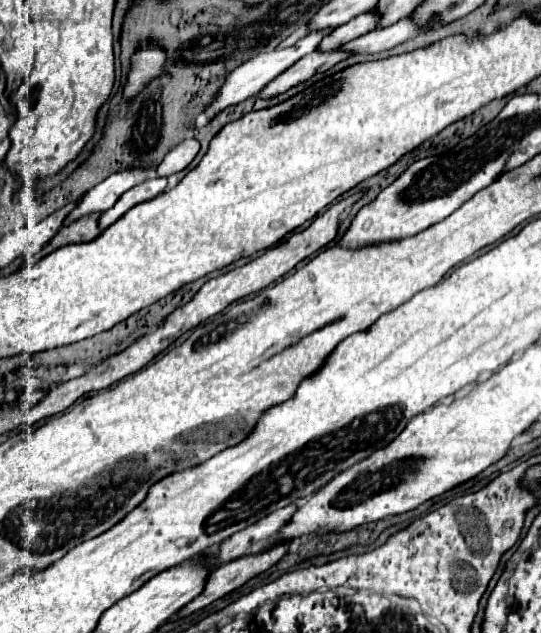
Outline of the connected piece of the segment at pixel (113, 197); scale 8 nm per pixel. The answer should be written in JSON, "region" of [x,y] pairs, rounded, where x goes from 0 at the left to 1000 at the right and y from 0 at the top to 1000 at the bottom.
{"region":[[[251,267],[251,273],[248,270],[237,270],[237,273],[229,270],[229,273],[203,276],[196,286],[189,286],[185,292],[177,292],[166,305],[159,305],[144,318],[144,327],[137,327],[129,333],[129,343],[118,346],[118,355],[129,355],[133,349],[140,349],[140,346],[148,346],[148,343],[155,343],[163,336],[203,330],[229,302],[244,299],[248,292],[262,289],[266,283],[270,283],[270,273],[262,267],[259,267],[259,273]]]}

